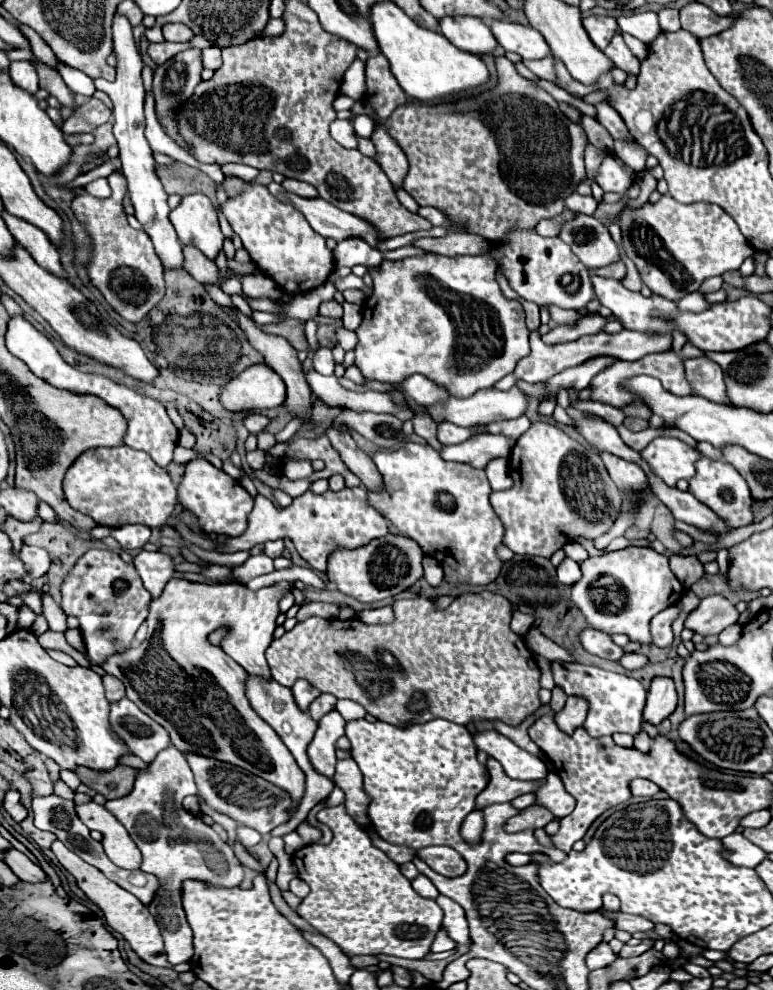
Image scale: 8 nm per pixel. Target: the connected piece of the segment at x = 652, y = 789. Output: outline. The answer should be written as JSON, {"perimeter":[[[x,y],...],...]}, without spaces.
{"perimeter":[[[633,780],[631,782],[631,792],[633,792],[633,796],[645,796],[645,798],[651,798],[651,796],[655,796],[657,792],[661,792],[661,788],[657,786],[657,784],[653,784],[653,782],[649,782],[649,780]]]}

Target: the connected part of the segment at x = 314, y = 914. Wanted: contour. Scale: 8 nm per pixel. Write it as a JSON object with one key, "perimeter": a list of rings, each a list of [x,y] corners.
{"perimeter":[[[343,804],[321,810],[321,812],[317,814],[317,820],[323,822],[323,824],[327,824],[327,826],[331,828],[333,838],[331,838],[329,844],[307,844],[307,846],[299,848],[299,850],[293,854],[293,862],[295,862],[295,866],[297,866],[297,870],[299,870],[299,878],[303,878],[303,880],[309,884],[309,888],[311,888],[309,896],[303,898],[301,906],[297,908],[297,914],[299,914],[301,918],[305,918],[313,928],[317,928],[323,936],[331,938],[331,940],[333,940],[345,954],[349,954],[349,956],[353,956],[353,954],[389,954],[389,956],[401,956],[401,958],[425,958],[427,954],[431,954],[431,944],[433,944],[433,940],[435,940],[435,936],[437,936],[437,932],[439,932],[439,928],[441,928],[441,922],[443,922],[443,920],[441,920],[441,908],[437,906],[437,902],[435,902],[435,900],[429,900],[429,898],[421,898],[421,896],[411,888],[411,882],[399,872],[399,866],[397,866],[383,850],[379,850],[377,846],[373,846],[369,834],[345,812],[345,806],[343,806]]]}

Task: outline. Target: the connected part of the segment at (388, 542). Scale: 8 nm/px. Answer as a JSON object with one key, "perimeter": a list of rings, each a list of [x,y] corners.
{"perimeter":[[[387,534],[359,548],[337,548],[327,560],[327,580],[339,592],[357,598],[359,602],[379,602],[413,586],[423,576],[423,550],[407,536]]]}

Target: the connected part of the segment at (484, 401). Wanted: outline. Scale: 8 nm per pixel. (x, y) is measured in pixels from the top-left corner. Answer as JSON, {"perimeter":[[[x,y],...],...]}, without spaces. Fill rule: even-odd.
{"perimeter":[[[513,386],[507,392],[499,392],[497,388],[485,388],[469,398],[451,398],[443,406],[435,406],[435,410],[427,412],[433,416],[435,422],[449,420],[457,426],[473,426],[519,418],[525,414],[527,406],[529,396]]]}

